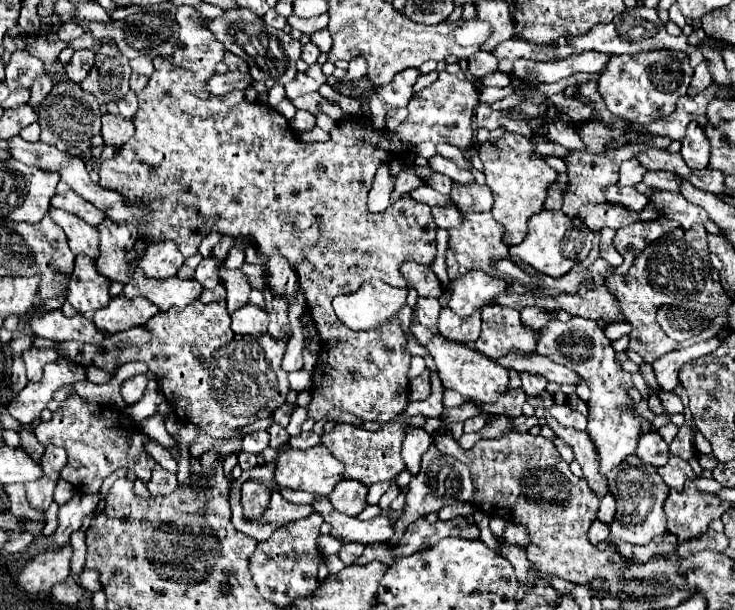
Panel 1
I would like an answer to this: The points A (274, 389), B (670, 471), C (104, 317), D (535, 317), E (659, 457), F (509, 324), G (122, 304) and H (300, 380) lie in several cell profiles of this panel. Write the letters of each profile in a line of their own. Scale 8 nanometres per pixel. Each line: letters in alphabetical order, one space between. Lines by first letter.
A
B
C G
D
E
F
H

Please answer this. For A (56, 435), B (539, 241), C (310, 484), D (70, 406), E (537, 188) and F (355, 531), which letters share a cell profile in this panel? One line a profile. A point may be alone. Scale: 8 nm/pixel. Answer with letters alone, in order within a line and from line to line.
A D
B
C
E
F

